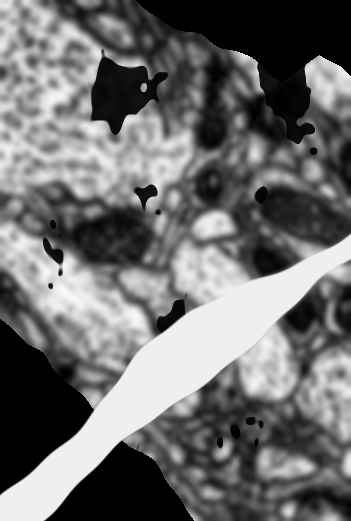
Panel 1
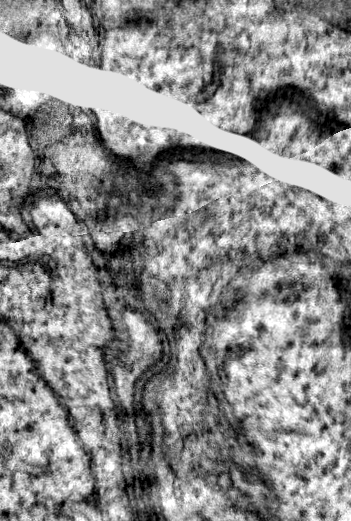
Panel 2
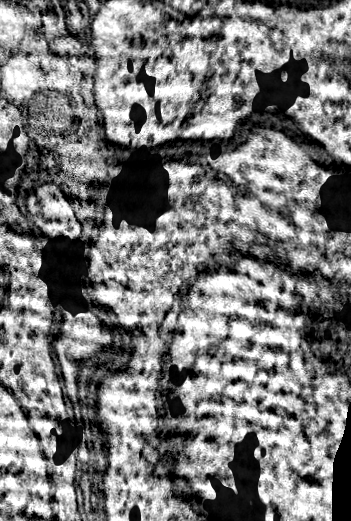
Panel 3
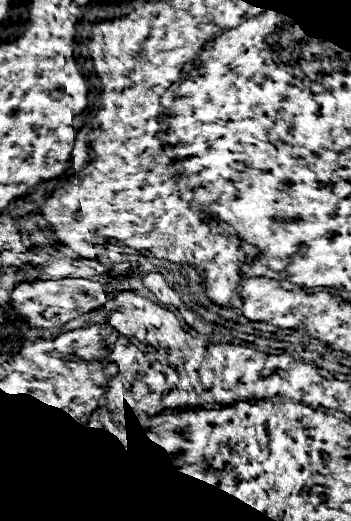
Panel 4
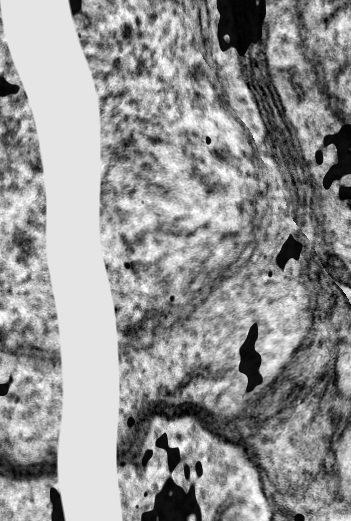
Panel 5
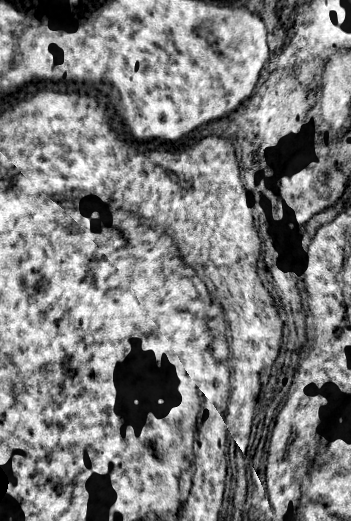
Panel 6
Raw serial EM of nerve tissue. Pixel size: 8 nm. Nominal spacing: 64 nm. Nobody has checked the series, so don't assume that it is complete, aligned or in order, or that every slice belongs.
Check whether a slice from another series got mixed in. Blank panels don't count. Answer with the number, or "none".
1

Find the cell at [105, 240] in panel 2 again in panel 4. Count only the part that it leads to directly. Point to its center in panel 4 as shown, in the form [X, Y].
[45, 302]

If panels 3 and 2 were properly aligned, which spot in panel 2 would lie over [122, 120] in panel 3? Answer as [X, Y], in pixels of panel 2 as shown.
[115, 122]

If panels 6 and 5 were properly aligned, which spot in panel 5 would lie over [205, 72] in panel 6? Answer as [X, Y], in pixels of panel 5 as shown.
[210, 489]

